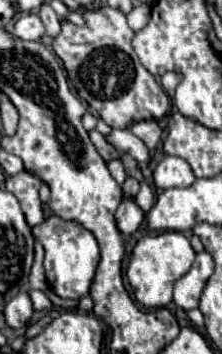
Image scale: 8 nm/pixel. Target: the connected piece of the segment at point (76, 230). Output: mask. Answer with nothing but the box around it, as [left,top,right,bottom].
[33,216,99,300]

